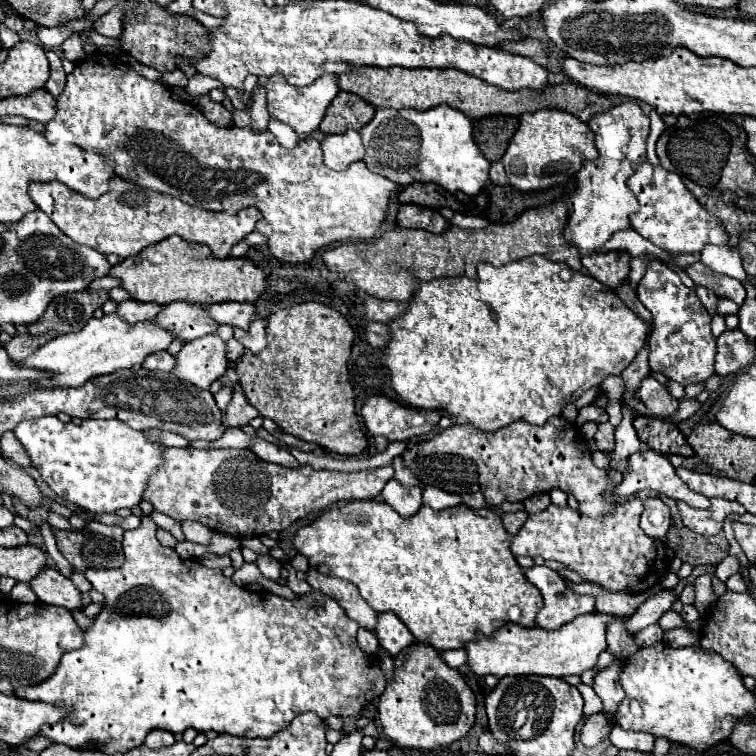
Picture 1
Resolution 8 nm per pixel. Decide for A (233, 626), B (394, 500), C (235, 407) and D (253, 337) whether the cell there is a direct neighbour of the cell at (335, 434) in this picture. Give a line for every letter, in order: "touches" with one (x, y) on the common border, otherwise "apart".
A: apart
B: apart
C: touches (248, 400)
D: touches (266, 339)

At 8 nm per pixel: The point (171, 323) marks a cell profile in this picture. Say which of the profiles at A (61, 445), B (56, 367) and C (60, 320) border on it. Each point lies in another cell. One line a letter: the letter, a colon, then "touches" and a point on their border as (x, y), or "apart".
A: apart
B: touches (164, 328)
C: apart

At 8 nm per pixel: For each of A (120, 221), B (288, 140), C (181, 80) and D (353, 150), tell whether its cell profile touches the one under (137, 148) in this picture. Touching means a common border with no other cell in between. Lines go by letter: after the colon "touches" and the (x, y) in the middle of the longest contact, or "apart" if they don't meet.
A: touches (158, 192)
B: touches (280, 144)
C: touches (164, 84)
D: touches (331, 168)

